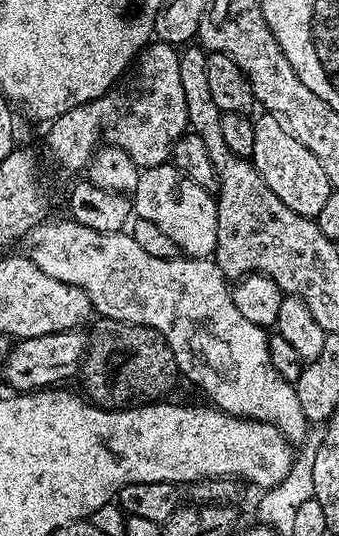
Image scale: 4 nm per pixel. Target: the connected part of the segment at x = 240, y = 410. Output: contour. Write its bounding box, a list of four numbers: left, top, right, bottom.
[22,220,306,438]

